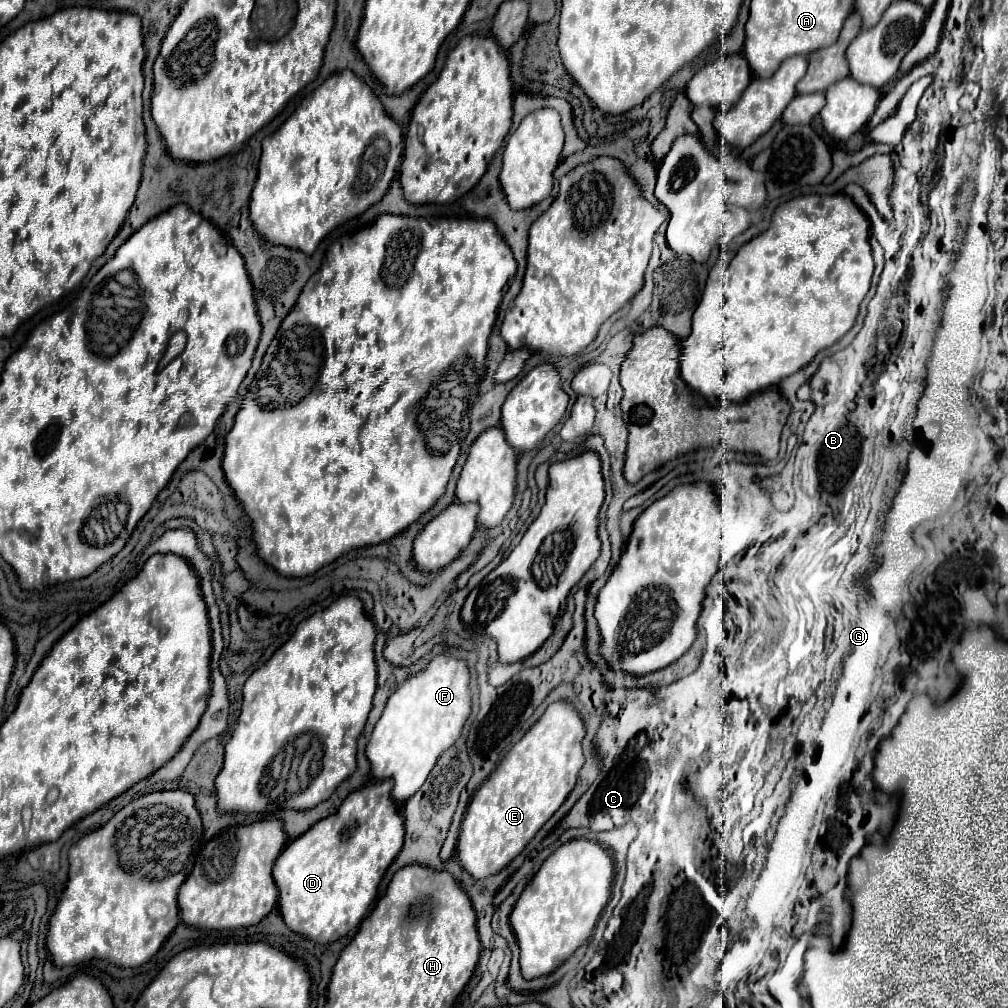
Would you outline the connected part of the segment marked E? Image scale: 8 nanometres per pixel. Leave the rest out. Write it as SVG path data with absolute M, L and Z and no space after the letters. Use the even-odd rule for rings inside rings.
M561 699L551 703L523 739L511 747L499 767L473 795L461 823L457 857L467 873L475 879L499 873L563 805L583 767L583 737L585 725L581 715L567 699Z

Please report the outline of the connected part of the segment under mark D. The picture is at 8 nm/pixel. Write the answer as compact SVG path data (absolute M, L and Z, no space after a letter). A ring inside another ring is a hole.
M383 779L353 791L339 807L339 813L321 819L283 849L273 867L273 879L279 889L281 917L291 931L317 943L333 943L359 927L377 895L383 873L403 847L403 819L391 797L391 787L393 781Z

